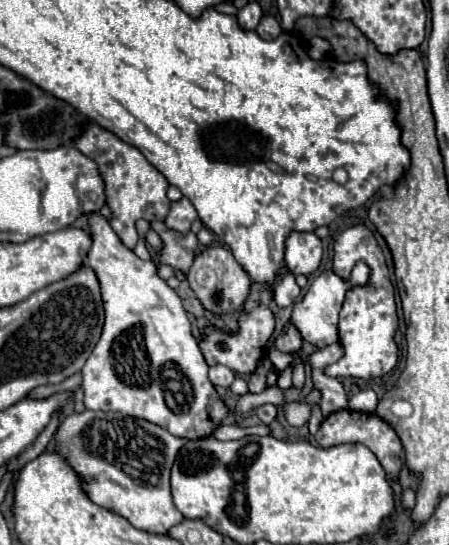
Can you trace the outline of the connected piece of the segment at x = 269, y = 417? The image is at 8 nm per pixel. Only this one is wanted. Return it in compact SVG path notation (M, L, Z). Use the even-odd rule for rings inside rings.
M265 404L258 407L255 413L257 413L257 417L259 417L265 425L269 425L269 423L275 419L275 415L277 415L277 408L273 404Z

